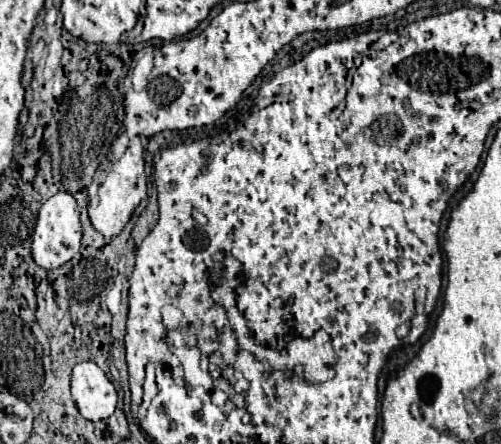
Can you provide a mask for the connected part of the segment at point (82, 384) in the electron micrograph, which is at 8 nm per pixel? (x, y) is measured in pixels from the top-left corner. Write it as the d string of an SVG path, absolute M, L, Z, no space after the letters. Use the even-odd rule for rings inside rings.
M79 362L71 376L71 398L85 420L105 420L115 412L117 392L95 362Z

